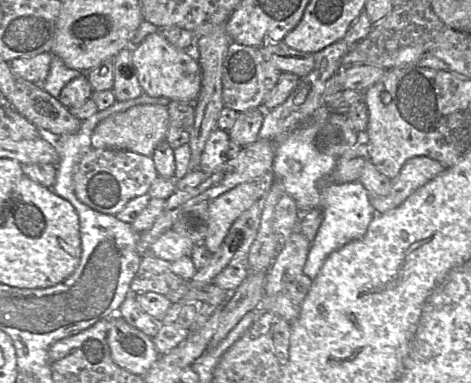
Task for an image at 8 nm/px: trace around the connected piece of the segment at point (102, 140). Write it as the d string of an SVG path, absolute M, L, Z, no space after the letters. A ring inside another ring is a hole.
M137 105L103 119L93 130L91 145L95 149L127 150L152 158L157 145L166 139L168 126L167 106Z

